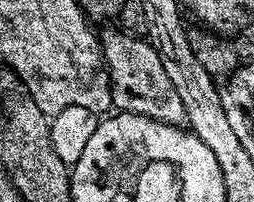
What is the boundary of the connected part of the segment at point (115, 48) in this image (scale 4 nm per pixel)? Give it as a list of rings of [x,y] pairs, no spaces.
[[[120,29],[102,35],[104,65],[112,84],[112,101],[121,112],[160,119],[160,103],[173,102],[174,99],[172,82],[170,77],[166,77],[166,69],[162,69],[160,55],[152,48],[151,42],[144,37],[135,37],[135,34]]]

